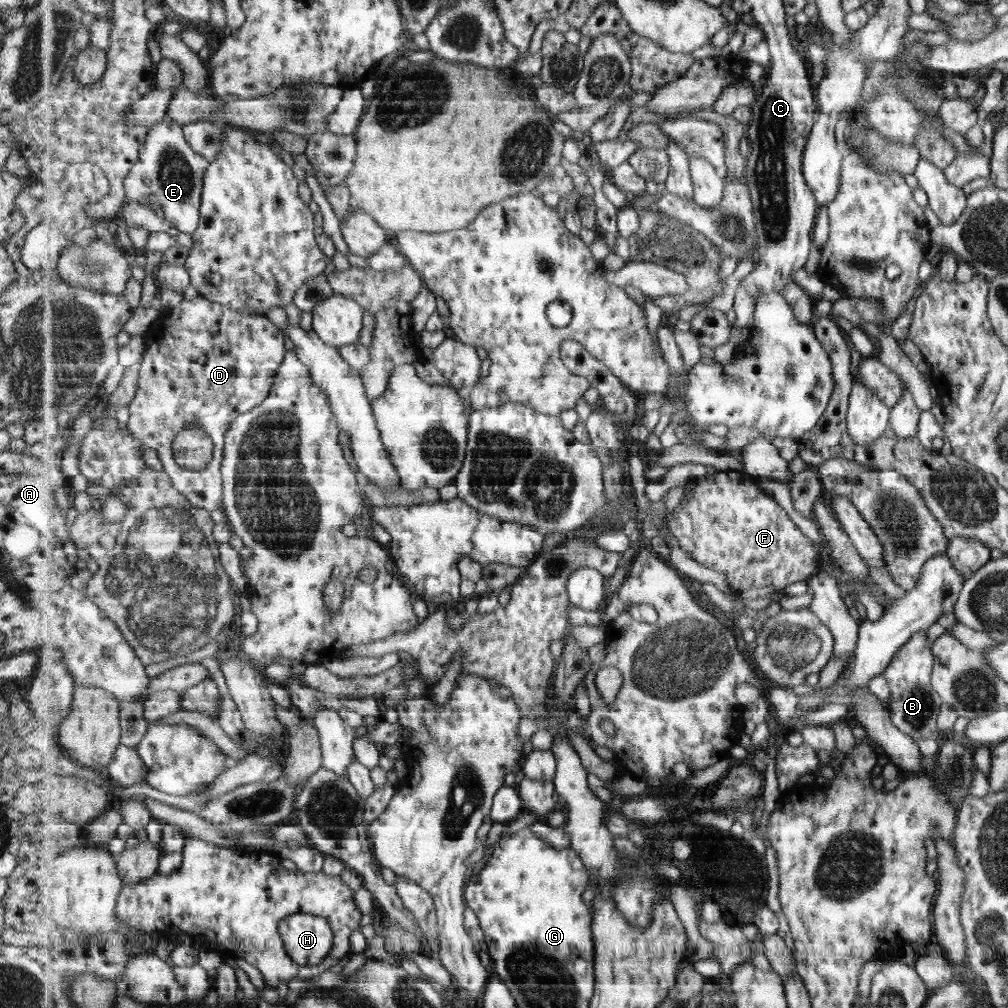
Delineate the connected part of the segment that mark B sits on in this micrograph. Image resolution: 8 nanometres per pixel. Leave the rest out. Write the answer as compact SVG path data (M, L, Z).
M919 631L909 636L907 642L901 644L899 650L893 654L893 658L887 664L886 672L882 675L887 680L891 695L888 703L890 722L908 738L911 738L914 744L917 739L929 738L939 741L943 736L936 724L938 711L943 703L930 684L935 657L931 653L925 633L926 631Z

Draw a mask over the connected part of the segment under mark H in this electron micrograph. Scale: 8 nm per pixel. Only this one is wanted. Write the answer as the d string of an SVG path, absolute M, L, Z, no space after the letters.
M294 914L279 924L283 942L292 960L303 967L319 965L335 946L331 922L315 914Z

